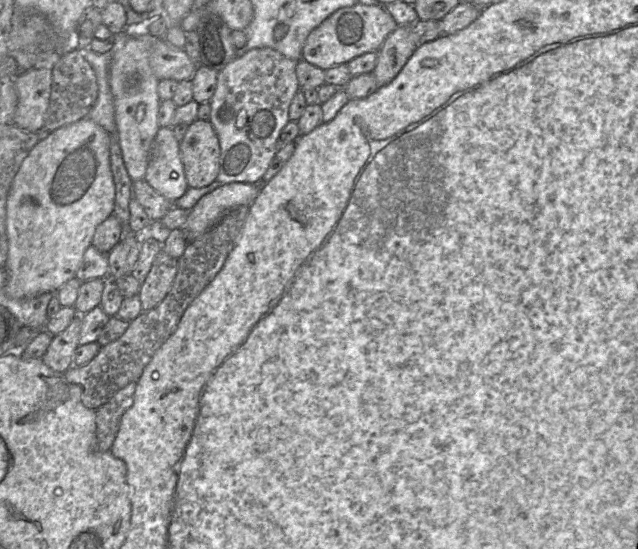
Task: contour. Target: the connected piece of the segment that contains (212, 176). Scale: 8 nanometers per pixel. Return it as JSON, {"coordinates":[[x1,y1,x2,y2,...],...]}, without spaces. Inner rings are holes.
{"coordinates":[[196,119,179,144,187,183,201,188,214,182,220,170,220,144,209,120]]}

